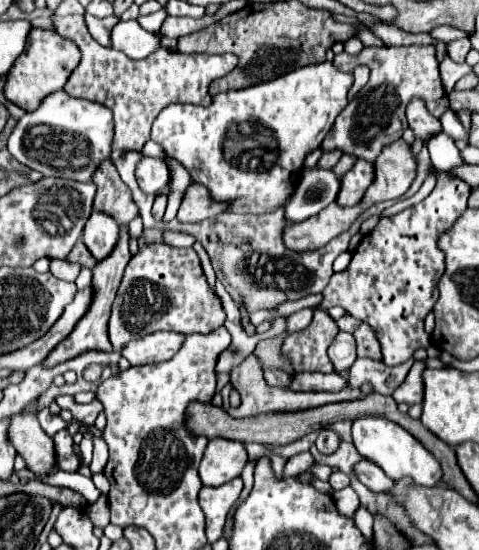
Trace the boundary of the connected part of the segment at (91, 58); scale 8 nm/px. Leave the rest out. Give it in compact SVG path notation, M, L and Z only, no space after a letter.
M53 16L55 28L63 38L75 42L81 50L81 62L73 70L71 78L65 84L65 90L71 96L85 98L109 106L113 110L115 120L115 150L135 150L141 152L149 140L151 124L157 114L169 104L201 104L209 106L211 96L207 92L209 84L221 76L225 76L237 64L235 54L181 54L175 50L159 48L143 60L129 60L122 52L101 46L89 34L83 16Z

